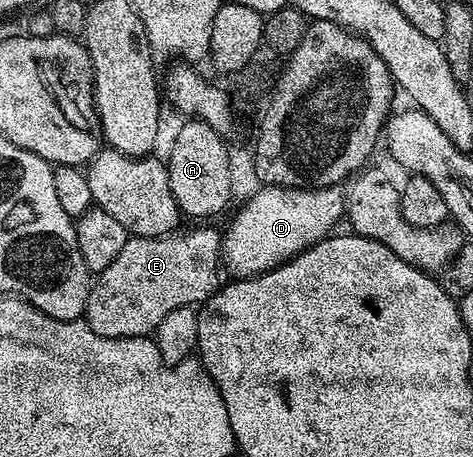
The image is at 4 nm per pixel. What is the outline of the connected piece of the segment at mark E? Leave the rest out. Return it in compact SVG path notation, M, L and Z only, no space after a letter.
M218 227L188 228L185 232L184 230L185 228L179 234L165 236L128 238L118 258L97 275L89 289L84 318L96 334L108 340L151 337L162 322L162 318L170 314L170 310L199 306L222 287L221 229Z

